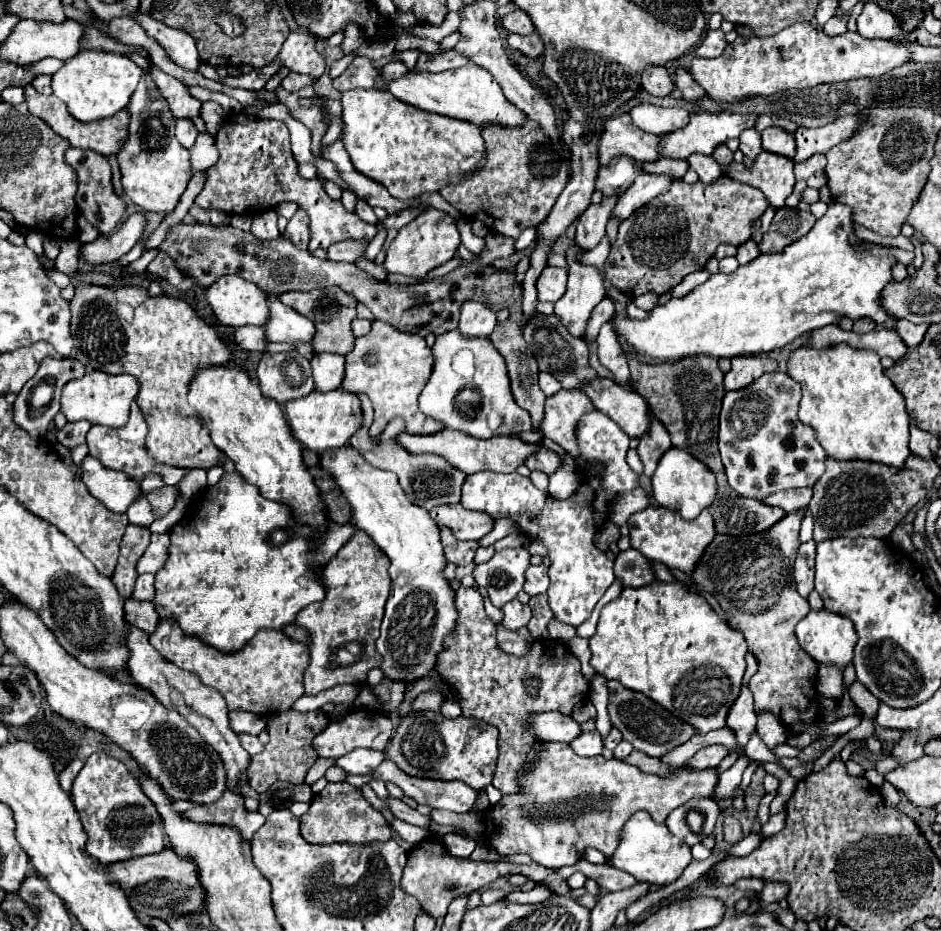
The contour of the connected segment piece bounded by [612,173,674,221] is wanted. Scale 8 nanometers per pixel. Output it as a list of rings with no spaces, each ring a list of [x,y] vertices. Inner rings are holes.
[[[642,173],[618,199],[618,205],[614,207],[616,217],[620,217],[622,221],[626,217],[630,217],[638,207],[646,205],[648,201],[652,201],[654,197],[658,197],[660,193],[666,193],[672,185],[672,177],[670,175],[658,175],[658,173]]]

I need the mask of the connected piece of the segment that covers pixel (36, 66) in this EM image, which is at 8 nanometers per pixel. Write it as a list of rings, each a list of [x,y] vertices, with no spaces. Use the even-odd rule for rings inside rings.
[[[42,59],[40,63],[32,63],[32,65],[28,65],[28,67],[24,67],[24,69],[30,69],[30,71],[34,71],[34,73],[46,73],[46,75],[52,75],[54,71],[58,71],[58,67],[60,67],[62,63],[58,61],[58,59]]]

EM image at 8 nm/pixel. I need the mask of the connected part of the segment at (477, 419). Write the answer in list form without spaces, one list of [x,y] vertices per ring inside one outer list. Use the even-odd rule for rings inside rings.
[[[458,329],[446,331],[436,337],[432,355],[434,355],[432,375],[424,391],[420,393],[418,401],[420,411],[426,417],[440,421],[448,429],[462,431],[466,435],[480,439],[488,439],[494,435],[516,435],[520,431],[534,431],[530,413],[518,407],[516,401],[512,399],[504,357],[492,347],[488,339],[466,337]],[[466,387],[480,393],[480,411],[474,417],[462,415],[454,405],[454,397]]]

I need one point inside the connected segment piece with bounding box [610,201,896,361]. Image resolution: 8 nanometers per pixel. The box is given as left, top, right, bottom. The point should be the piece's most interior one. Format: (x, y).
(760, 307)

